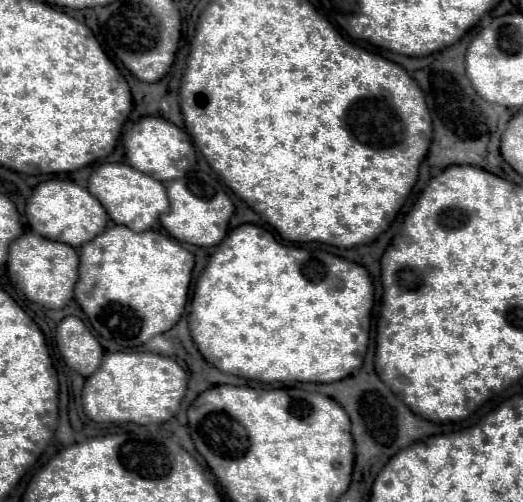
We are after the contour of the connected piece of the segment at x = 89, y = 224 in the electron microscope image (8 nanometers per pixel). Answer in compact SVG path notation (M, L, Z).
M62 179L42 181L34 189L34 195L26 203L25 217L32 233L52 241L68 243L72 247L80 247L82 243L94 239L98 233L102 233L102 229L108 223L106 209L96 197L90 195L88 189L80 187L74 181L62 181Z

